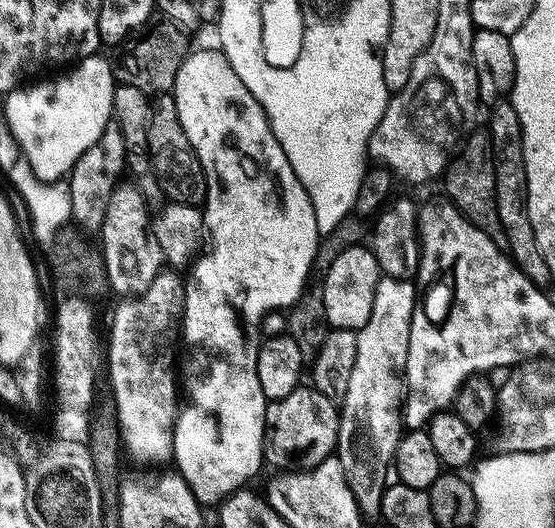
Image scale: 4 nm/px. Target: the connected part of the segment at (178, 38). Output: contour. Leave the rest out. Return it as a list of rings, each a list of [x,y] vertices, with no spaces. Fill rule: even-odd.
[[[166,20],[148,21],[146,26],[139,27],[131,37],[114,47],[109,61],[111,71],[115,74],[116,83],[133,88],[141,88],[148,96],[163,96],[174,91],[177,72],[189,53],[188,35],[177,28],[177,24]]]

